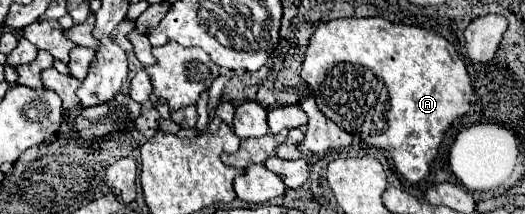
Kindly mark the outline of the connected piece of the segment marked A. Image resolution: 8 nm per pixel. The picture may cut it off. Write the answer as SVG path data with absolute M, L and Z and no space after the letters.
M368 17L368 19L334 19L334 21L328 21L328 23L322 23L314 35L310 37L310 45L306 49L306 57L304 57L304 63L302 63L302 79L308 83L308 87L312 89L314 93L314 99L318 103L318 109L330 119L334 121L338 127L342 127L344 131L348 131L350 135L356 135L360 137L360 141L368 147L374 147L374 149L382 149L390 155L390 159L394 161L396 169L402 173L402 177L410 183L420 183L424 181L428 175L430 175L430 165L432 161L436 159L438 155L438 149L440 149L440 143L446 135L446 131L454 125L454 121L458 121L460 117L464 117L468 111L470 111L470 99L468 95L472 93L472 85L470 85L470 77L466 73L466 65L462 59L454 57L452 45L428 31L428 29L422 29L422 27L410 27L410 25L394 25L394 23L388 23L386 19L382 17Z

